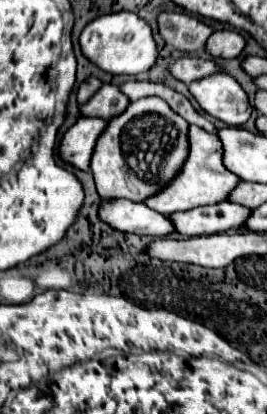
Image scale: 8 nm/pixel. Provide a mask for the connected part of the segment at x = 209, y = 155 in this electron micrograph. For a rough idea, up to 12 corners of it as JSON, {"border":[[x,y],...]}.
{"border":[[189,127],[177,181],[151,201],[163,215],[229,199],[239,177],[217,133]]}

